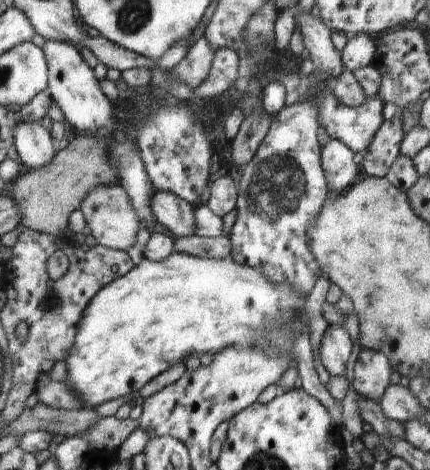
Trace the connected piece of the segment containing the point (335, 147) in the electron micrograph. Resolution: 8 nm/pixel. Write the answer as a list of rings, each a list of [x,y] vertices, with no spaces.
[[[330,139],[323,149],[323,169],[330,182],[330,194],[340,195],[352,187],[358,167],[354,165],[354,153],[343,141]]]

